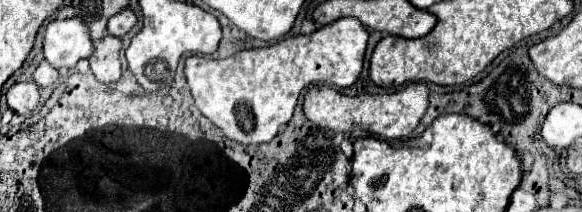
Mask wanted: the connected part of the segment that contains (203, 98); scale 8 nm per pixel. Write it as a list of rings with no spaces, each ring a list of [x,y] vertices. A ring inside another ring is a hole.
[[[340,18],[312,34],[290,36],[264,48],[236,52],[224,60],[200,56],[186,58],[186,80],[198,110],[222,130],[222,134],[240,144],[270,142],[282,124],[292,118],[298,96],[304,86],[314,82],[352,86],[364,64],[368,32],[354,18]]]

